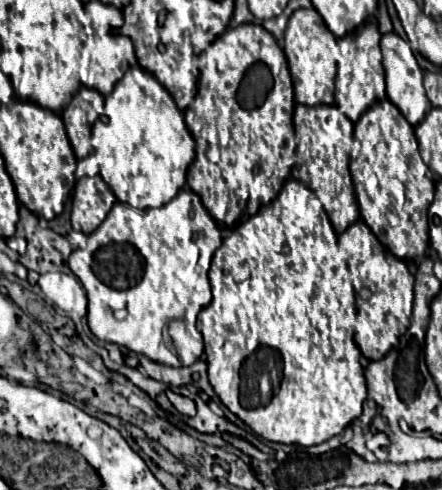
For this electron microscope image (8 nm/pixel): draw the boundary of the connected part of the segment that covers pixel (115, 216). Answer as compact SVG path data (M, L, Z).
M181 190L171 202L159 208L139 210L123 202L115 202L105 222L93 234L89 234L87 248L75 250L69 256L71 272L87 290L89 330L95 334L95 338L125 346L153 362L172 367L191 366L204 352L203 338L196 328L196 321L199 310L211 302L207 270L219 246L219 228L203 208L199 196L191 190Z

